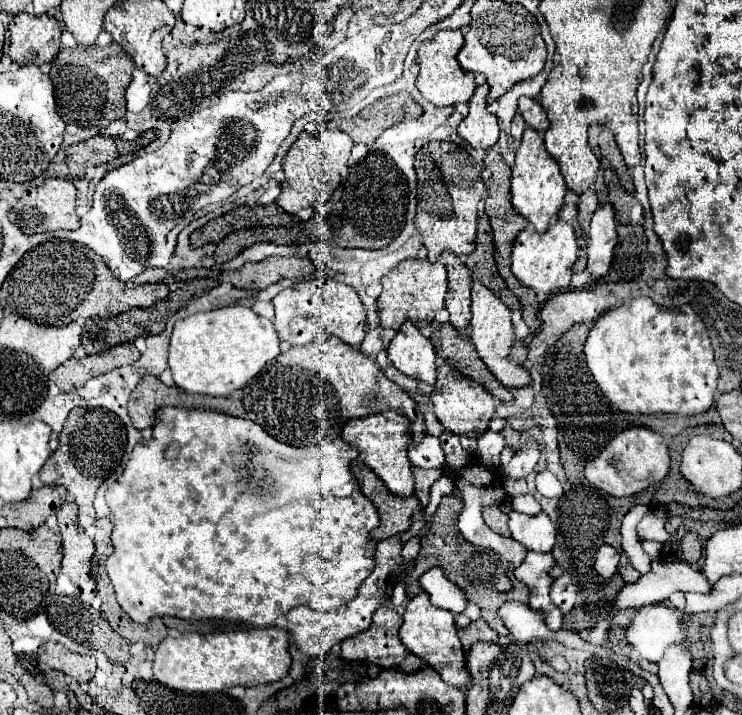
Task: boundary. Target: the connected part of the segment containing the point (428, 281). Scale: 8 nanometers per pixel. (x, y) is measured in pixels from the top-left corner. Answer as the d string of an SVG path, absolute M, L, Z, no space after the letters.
M405 260L381 278L383 292L377 300L381 312L381 326L399 330L405 320L411 320L417 328L423 328L435 320L435 314L443 310L447 294L447 274L443 264L431 264L429 260Z

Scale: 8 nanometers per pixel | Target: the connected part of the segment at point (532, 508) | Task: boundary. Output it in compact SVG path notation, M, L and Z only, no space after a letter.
M529 494L513 498L513 500L511 500L511 504L513 504L513 510L515 510L515 512L521 512L521 514L537 516L539 512L543 512L541 504L539 504L539 502L537 502L533 496L529 496Z

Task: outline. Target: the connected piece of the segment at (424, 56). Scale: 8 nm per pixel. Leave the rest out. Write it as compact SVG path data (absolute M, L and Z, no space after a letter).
M441 30L431 40L423 42L419 46L417 64L421 68L417 78L417 88L423 94L425 100L429 100L435 106L453 106L457 102L469 102L475 92L475 76L467 70L463 70L457 62L457 54L463 48L465 40L461 30Z

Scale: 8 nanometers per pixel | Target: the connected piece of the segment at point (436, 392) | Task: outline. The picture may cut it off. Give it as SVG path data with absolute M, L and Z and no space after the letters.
M447 364L437 370L437 382L429 398L435 406L437 420L447 428L447 432L453 432L457 436L481 436L489 428L489 420L495 414L493 396L479 382L463 378L457 370L453 370Z

